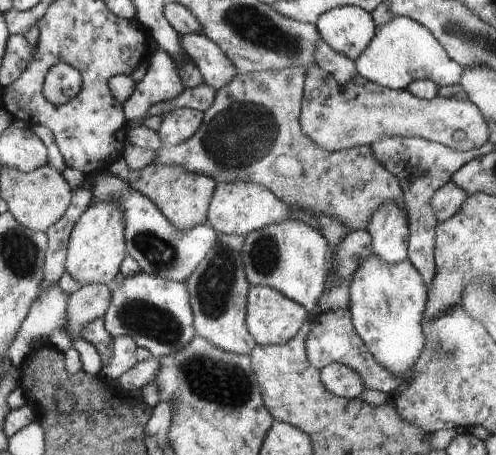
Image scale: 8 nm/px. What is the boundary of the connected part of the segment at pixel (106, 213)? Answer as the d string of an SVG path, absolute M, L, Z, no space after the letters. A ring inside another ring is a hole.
M115 200L99 202L81 215L74 226L65 268L82 287L92 284L113 285L121 278L121 267L128 257L123 215L123 210L119 209Z

